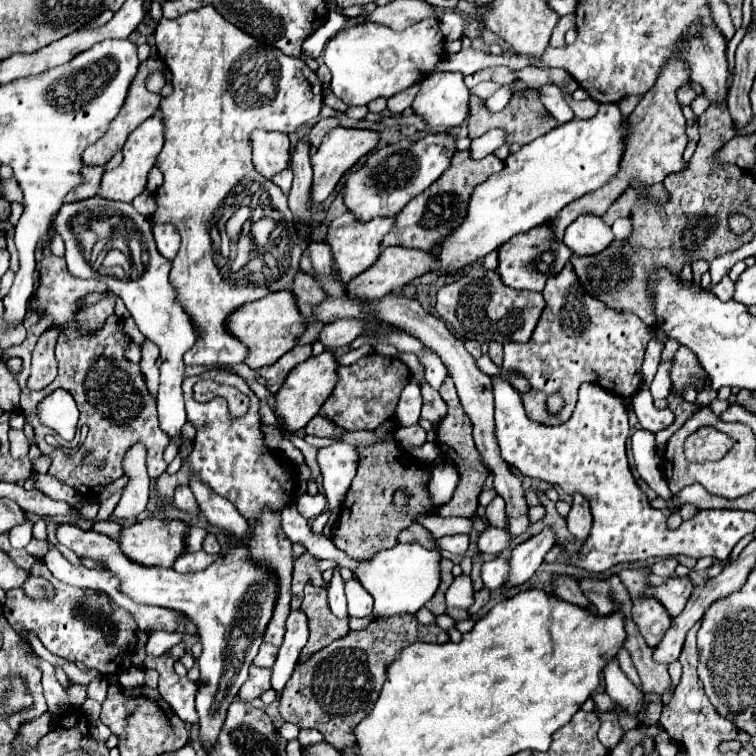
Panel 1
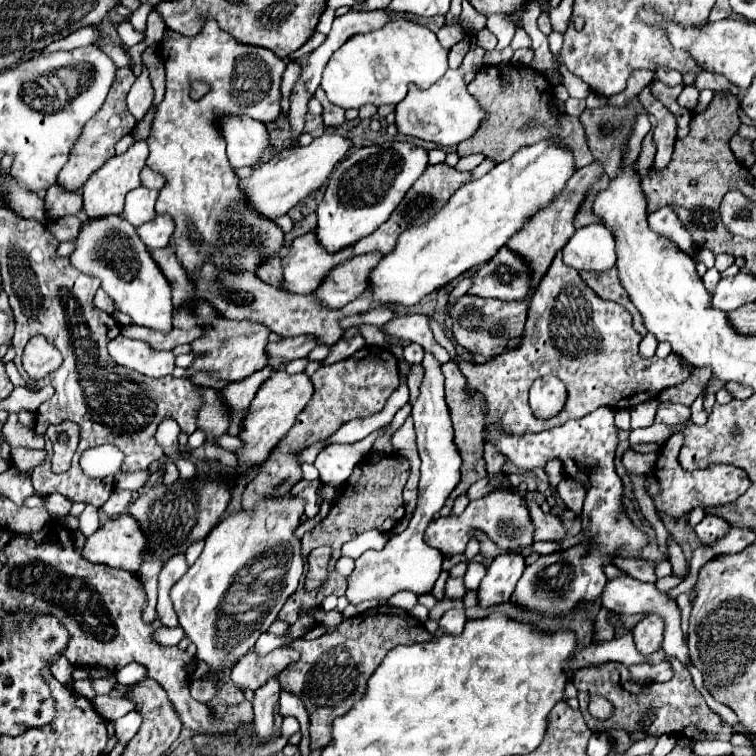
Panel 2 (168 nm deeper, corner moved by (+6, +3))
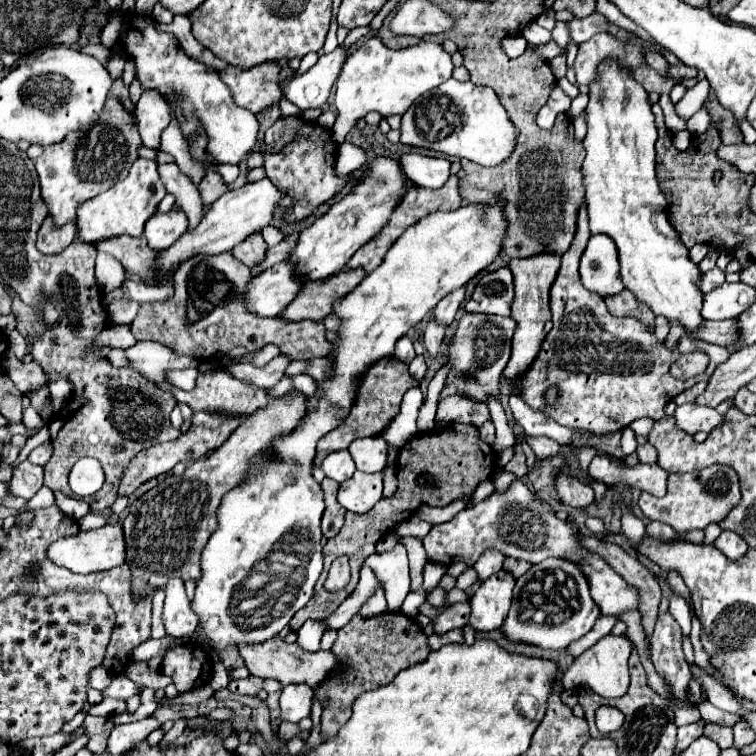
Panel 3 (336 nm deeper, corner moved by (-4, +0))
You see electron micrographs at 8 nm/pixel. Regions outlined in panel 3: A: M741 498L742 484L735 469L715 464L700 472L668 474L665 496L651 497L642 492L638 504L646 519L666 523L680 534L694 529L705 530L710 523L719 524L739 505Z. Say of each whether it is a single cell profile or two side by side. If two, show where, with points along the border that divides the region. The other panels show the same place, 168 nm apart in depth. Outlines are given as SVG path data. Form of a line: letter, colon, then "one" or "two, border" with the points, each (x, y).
A: one

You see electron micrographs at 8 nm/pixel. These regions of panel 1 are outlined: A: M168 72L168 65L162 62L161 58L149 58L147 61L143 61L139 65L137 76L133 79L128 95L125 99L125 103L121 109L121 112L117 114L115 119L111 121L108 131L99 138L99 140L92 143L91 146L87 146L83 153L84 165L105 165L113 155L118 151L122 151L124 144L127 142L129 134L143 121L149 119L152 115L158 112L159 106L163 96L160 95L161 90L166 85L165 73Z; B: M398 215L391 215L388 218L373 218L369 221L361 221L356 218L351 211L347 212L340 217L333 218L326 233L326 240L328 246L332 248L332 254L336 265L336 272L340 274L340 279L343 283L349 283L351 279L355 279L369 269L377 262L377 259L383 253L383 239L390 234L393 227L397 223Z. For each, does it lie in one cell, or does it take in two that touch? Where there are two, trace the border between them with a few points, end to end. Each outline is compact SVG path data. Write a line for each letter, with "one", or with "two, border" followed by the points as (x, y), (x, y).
A: two, border (163, 74), (154, 72), (145, 82), (148, 88), (159, 94)
B: one

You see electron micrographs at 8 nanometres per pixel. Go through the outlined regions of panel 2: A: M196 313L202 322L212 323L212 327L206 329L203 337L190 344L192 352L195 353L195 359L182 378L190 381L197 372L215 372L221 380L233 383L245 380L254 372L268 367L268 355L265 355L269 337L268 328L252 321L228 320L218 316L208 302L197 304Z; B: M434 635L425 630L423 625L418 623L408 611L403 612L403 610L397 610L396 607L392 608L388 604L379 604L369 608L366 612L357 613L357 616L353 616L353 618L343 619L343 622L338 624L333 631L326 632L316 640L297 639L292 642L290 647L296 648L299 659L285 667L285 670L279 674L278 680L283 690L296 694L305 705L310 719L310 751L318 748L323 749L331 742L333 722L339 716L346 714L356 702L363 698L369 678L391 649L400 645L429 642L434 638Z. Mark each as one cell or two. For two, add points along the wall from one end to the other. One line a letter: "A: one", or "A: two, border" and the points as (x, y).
A: one
B: one

